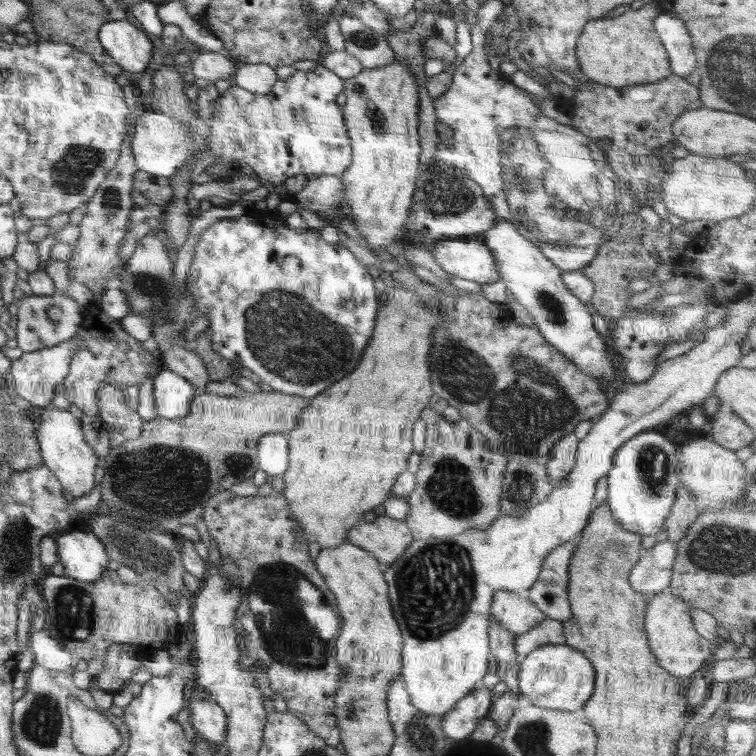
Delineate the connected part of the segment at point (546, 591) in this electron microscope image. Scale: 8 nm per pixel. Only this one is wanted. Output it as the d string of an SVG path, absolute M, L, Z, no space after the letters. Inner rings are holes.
M583 534L568 540L552 550L543 561L535 583L528 589L527 598L532 600L540 612L548 618L567 622L572 618L568 598L569 566L576 546L583 540Z

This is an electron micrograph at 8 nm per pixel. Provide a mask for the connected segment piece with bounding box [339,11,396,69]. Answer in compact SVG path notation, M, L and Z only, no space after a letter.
M348 11L339 20L344 37L344 46L358 61L363 69L376 69L395 62L395 53L388 45L386 36L365 26Z

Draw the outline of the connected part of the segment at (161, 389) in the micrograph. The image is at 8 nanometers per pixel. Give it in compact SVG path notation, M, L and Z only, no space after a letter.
M162 366L162 370L154 377L154 398L156 399L157 416L170 420L182 418L189 413L194 398L194 386L180 374Z

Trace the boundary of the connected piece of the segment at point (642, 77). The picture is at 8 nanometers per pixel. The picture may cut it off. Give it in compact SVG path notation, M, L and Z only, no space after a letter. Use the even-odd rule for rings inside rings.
M654 1L646 3L640 10L629 11L616 18L603 17L588 22L582 29L576 48L579 70L592 82L596 80L600 85L608 84L611 88L645 85L669 78L672 74L669 57L653 26L654 20L662 12L657 1Z

